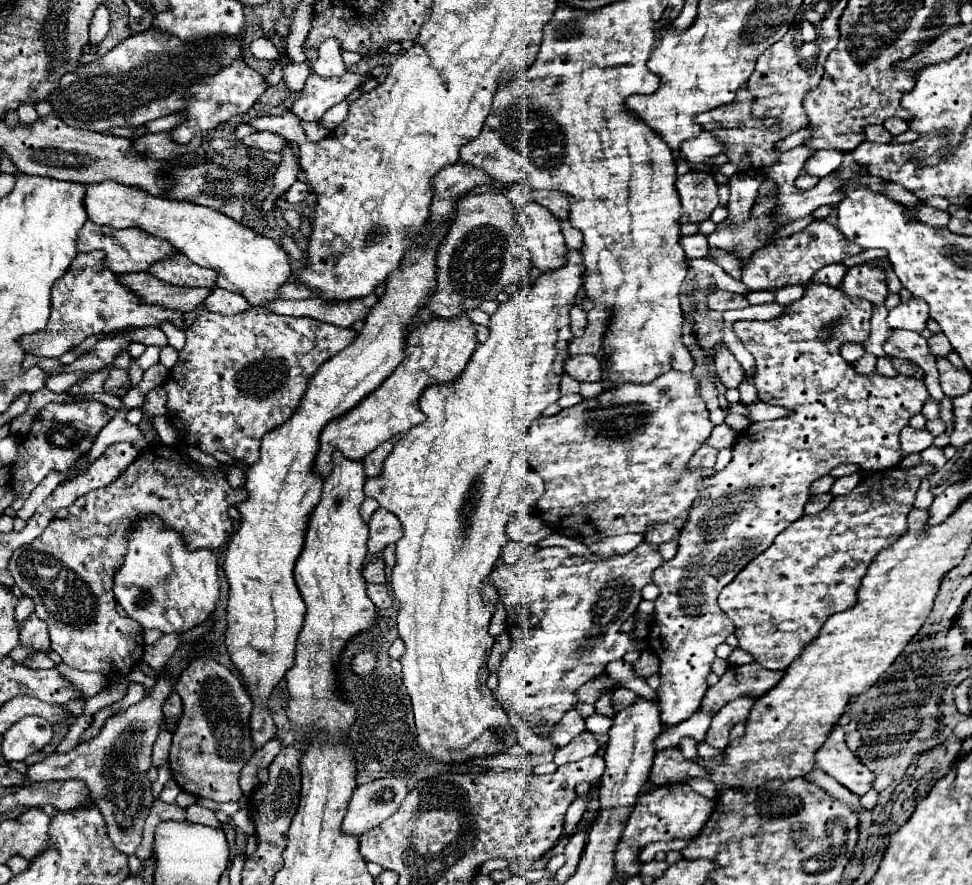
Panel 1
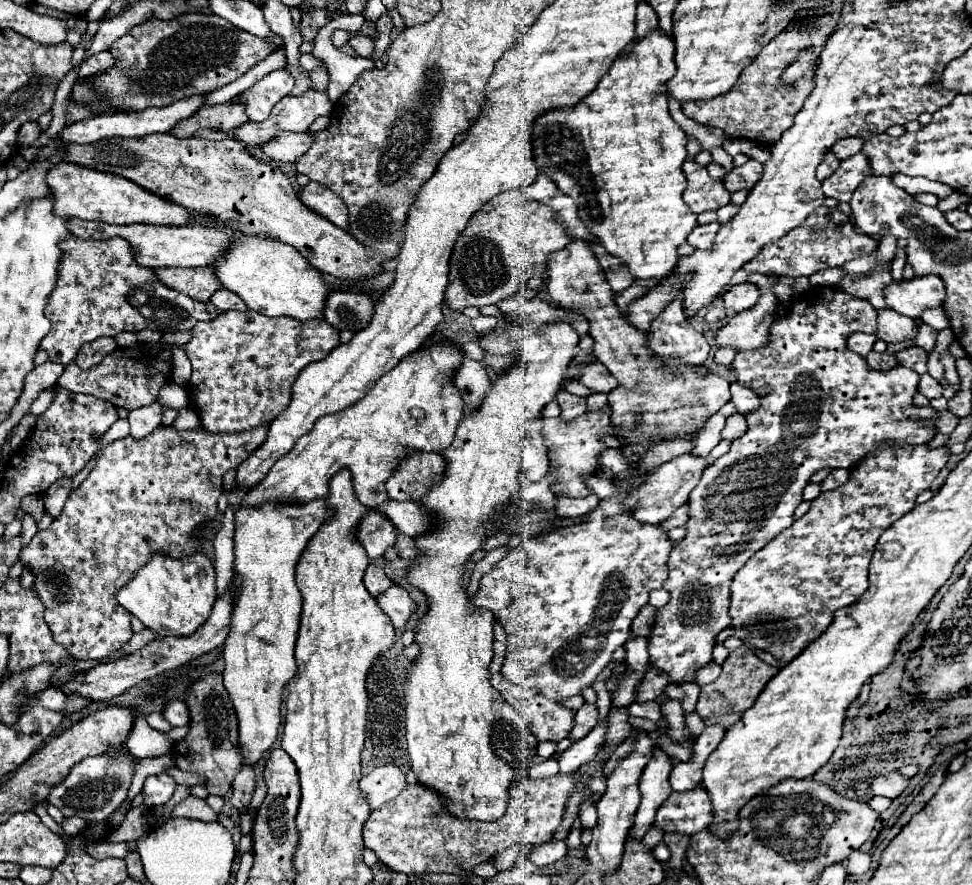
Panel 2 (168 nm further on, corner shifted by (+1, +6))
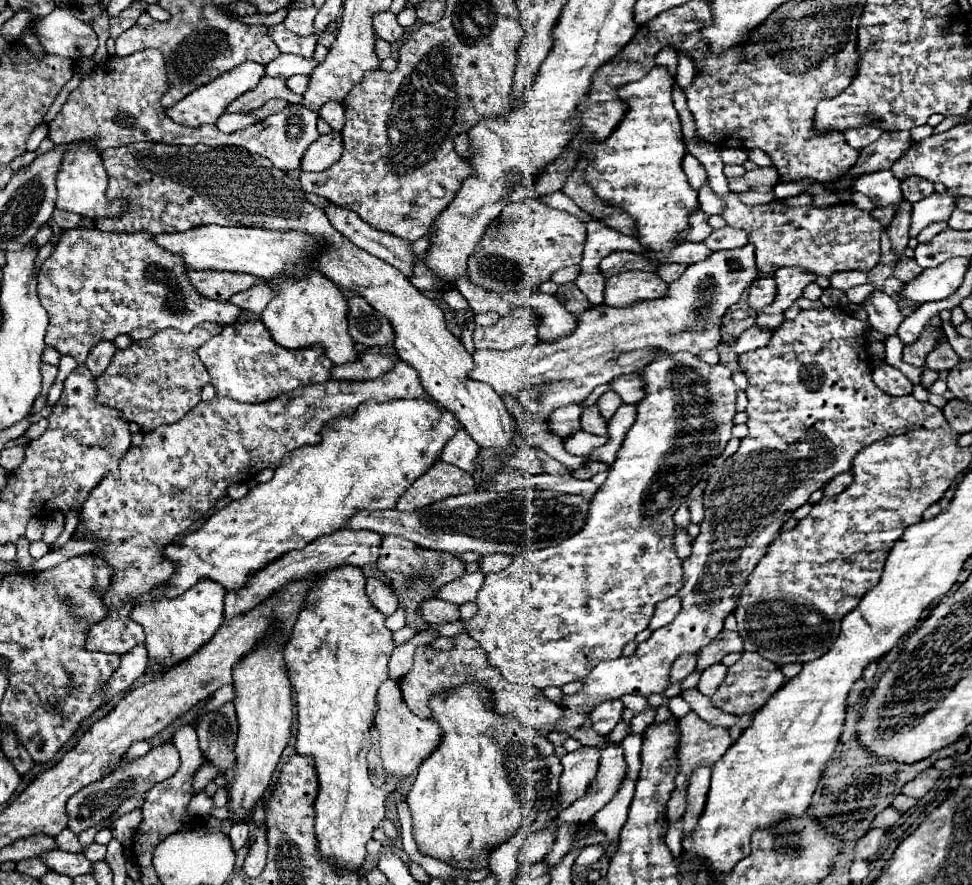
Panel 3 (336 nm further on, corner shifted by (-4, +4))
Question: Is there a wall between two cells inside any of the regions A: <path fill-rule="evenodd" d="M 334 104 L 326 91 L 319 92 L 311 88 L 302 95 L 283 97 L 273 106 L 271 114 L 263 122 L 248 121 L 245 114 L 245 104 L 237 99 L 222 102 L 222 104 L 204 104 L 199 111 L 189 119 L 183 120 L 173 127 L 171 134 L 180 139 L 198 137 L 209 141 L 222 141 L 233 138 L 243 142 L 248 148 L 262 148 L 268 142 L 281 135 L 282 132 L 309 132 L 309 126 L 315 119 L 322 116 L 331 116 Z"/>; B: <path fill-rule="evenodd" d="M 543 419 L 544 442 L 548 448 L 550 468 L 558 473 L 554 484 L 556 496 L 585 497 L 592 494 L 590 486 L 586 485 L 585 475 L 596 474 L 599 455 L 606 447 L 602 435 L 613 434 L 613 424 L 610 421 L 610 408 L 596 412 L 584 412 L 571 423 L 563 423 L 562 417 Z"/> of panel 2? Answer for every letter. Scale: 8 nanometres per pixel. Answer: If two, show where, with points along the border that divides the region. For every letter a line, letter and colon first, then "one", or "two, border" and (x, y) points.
A: two, border (247, 119), (244, 123), (227, 131), (201, 127), (194, 135)
B: one

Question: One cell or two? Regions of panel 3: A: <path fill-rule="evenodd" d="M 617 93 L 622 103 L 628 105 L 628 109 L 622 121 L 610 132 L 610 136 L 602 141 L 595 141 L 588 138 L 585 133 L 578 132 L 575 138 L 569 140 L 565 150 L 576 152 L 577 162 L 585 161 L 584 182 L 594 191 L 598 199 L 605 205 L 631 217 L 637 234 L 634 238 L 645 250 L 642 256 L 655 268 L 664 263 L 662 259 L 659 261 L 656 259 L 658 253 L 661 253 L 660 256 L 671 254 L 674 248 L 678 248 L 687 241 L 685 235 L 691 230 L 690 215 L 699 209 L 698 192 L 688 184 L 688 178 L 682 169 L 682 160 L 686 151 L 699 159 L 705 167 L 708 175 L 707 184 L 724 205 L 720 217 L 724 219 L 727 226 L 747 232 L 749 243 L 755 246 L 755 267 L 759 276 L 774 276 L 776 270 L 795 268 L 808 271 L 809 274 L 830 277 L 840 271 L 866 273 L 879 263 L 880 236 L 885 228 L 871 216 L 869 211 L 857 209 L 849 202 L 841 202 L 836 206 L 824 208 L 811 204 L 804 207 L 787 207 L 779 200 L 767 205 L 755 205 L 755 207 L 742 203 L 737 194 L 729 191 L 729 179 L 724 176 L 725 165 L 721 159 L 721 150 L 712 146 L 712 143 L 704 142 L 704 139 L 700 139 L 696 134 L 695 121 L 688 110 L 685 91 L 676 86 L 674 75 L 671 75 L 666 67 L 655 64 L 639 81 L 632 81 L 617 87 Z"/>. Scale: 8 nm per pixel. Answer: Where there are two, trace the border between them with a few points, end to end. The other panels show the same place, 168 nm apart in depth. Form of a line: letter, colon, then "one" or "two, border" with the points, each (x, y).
A: two, border (675, 85), (672, 90), (671, 99), (680, 121), (682, 140), (687, 150)

